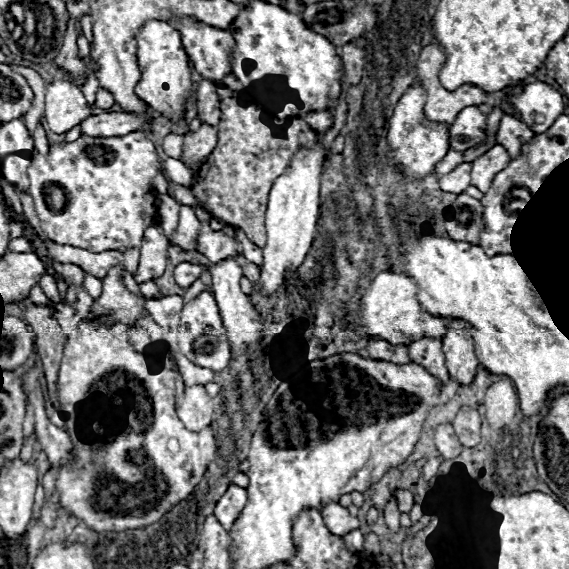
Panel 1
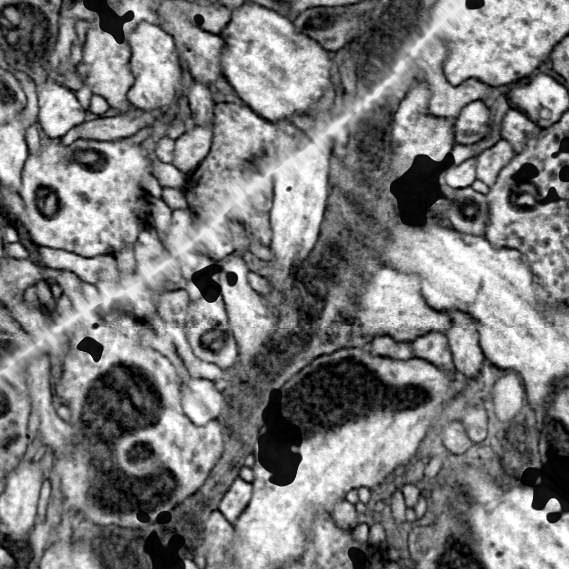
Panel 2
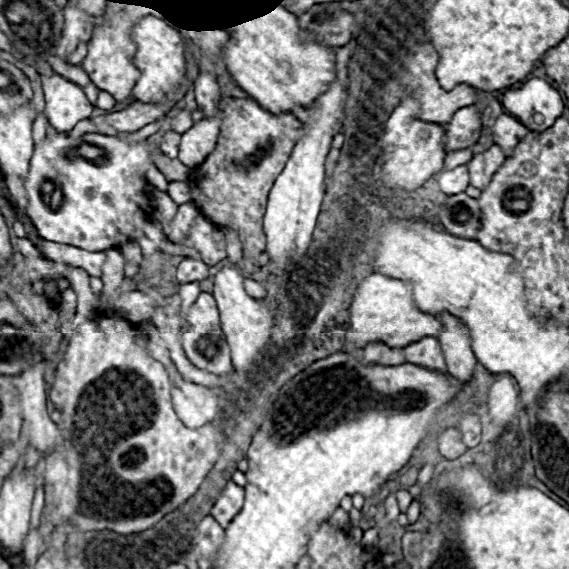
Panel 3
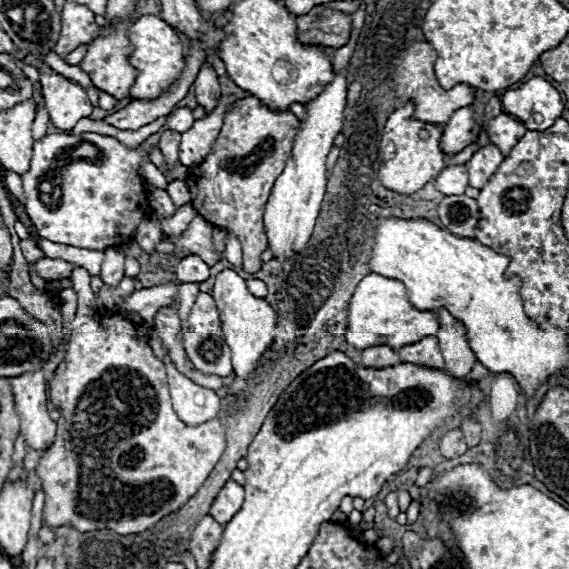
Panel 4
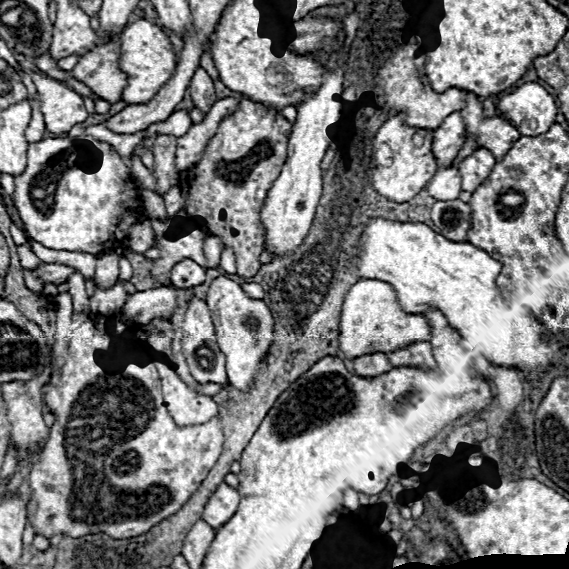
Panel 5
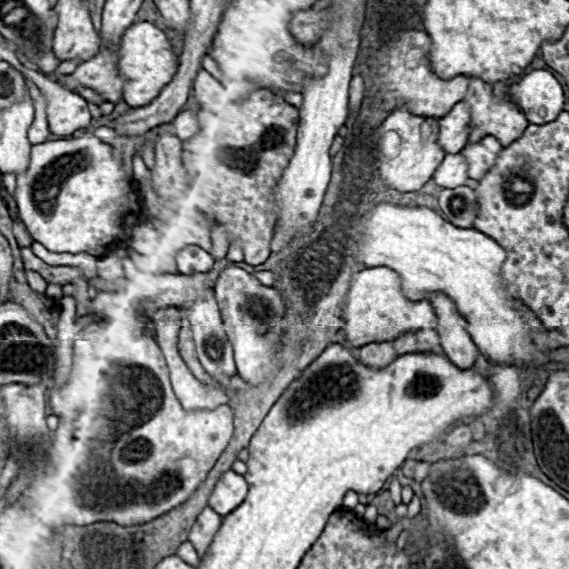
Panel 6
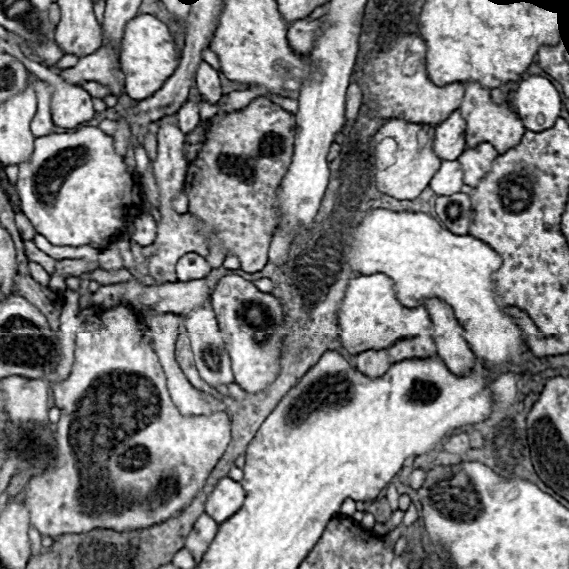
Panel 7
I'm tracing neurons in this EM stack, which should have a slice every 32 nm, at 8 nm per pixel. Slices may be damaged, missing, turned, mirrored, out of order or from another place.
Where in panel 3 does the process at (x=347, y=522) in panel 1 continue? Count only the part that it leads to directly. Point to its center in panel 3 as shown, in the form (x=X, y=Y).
(x=339, y=519)

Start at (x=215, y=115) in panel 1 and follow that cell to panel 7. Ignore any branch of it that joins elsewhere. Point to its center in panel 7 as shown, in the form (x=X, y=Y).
(x=208, y=79)

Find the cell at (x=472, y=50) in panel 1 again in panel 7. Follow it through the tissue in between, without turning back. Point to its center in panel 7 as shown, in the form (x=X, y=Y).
(x=487, y=19)

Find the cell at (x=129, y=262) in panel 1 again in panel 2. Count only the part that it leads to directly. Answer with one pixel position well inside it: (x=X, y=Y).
(x=126, y=261)

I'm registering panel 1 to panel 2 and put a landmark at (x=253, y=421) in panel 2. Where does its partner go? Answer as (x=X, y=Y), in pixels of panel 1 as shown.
(x=247, y=426)

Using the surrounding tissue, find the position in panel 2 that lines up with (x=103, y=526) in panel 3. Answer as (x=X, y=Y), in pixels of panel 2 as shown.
(x=109, y=521)

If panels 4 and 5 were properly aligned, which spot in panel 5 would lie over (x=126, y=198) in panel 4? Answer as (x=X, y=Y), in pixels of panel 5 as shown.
(x=120, y=203)

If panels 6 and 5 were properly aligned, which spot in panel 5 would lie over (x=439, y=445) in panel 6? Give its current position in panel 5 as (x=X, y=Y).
(x=441, y=447)

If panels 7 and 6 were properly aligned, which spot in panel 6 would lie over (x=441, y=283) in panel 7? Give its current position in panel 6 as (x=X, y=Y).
(x=444, y=276)

